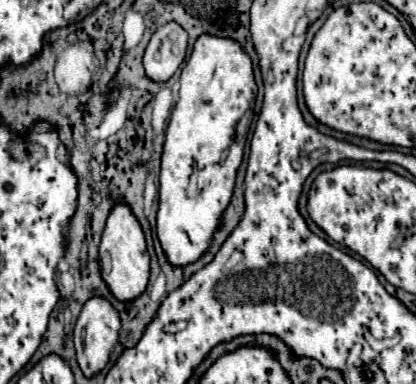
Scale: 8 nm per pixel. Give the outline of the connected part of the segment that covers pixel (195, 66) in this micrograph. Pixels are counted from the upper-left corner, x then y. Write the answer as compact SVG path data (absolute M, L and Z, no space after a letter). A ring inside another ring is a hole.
M202 34L188 58L186 66L180 74L180 100L176 102L164 140L160 164L160 198L158 198L158 216L156 216L156 234L160 246L164 250L166 260L172 266L186 266L196 262L206 250L208 242L212 242L212 234L216 234L216 226L220 226L220 214L224 214L236 180L236 170L242 162L244 144L232 144L236 134L238 120L252 108L256 96L256 80L252 58L244 52L240 42L232 38L222 38L216 34ZM230 148L230 154L222 160L222 152ZM194 160L198 166L198 182L196 182L196 198L188 198L188 184L194 170Z

